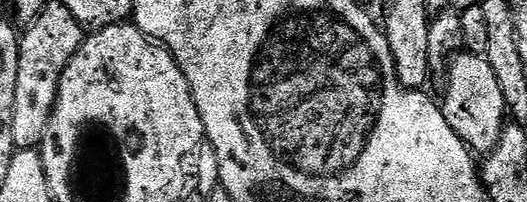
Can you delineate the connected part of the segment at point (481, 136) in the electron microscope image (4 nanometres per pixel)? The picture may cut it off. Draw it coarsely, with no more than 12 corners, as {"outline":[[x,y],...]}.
{"outline":[[482,54],[448,63],[446,124],[480,156],[508,105]]}

